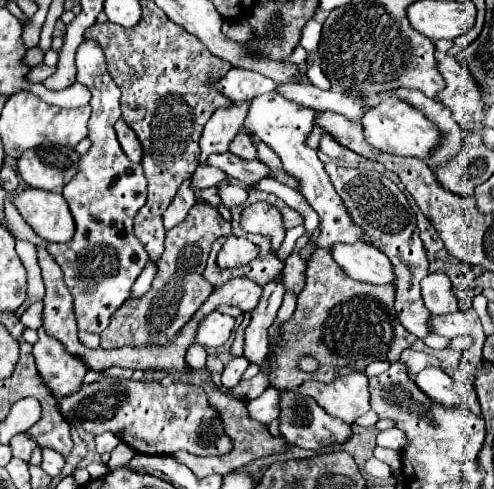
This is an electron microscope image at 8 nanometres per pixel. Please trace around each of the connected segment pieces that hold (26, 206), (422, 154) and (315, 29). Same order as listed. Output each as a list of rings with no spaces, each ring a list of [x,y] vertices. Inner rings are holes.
[[[28,187],[12,201],[24,221],[44,239],[66,243],[74,235],[74,219],[60,193]]]
[[[388,97],[380,105],[368,109],[368,113],[362,117],[362,127],[364,127],[364,137],[372,147],[384,153],[402,155],[402,157],[426,159],[432,147],[436,147],[440,139],[436,125],[430,123],[424,117],[424,113],[420,113],[418,109],[412,109],[412,105],[408,105],[406,101],[400,101],[398,97]]]
[[[310,19],[302,31],[302,39],[300,45],[308,51],[308,61],[314,63],[316,61],[316,49],[318,49],[318,41],[320,41],[320,29],[322,25],[316,19]]]

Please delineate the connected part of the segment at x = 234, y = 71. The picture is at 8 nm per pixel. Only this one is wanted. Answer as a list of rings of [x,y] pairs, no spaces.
[[[232,67],[218,83],[216,89],[220,93],[228,95],[230,101],[252,101],[252,97],[266,93],[266,91],[278,91],[280,83],[272,81],[270,77],[264,77],[262,73],[252,73],[248,69]]]

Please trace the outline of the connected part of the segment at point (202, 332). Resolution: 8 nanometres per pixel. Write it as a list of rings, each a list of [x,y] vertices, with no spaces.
[[[218,311],[210,313],[208,317],[200,319],[200,325],[196,329],[196,345],[216,349],[228,341],[232,329],[234,329],[234,317],[222,315]]]

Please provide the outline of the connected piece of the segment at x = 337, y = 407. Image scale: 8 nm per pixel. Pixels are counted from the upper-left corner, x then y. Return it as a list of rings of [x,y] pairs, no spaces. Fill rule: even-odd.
[[[350,373],[334,379],[332,383],[306,381],[298,387],[298,391],[314,397],[328,415],[338,417],[348,425],[352,425],[360,415],[364,415],[370,409],[368,377],[364,373]]]

